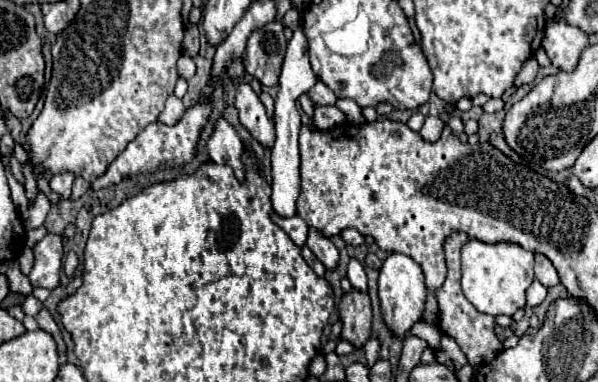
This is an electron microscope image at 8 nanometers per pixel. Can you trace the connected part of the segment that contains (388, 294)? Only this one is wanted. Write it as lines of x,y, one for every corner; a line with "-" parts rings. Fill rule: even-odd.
391,253
381,271
379,271
379,301
381,301
381,315
389,331
403,339
405,333
421,319
421,313
425,309
425,283
423,283
423,271
421,267
401,253

